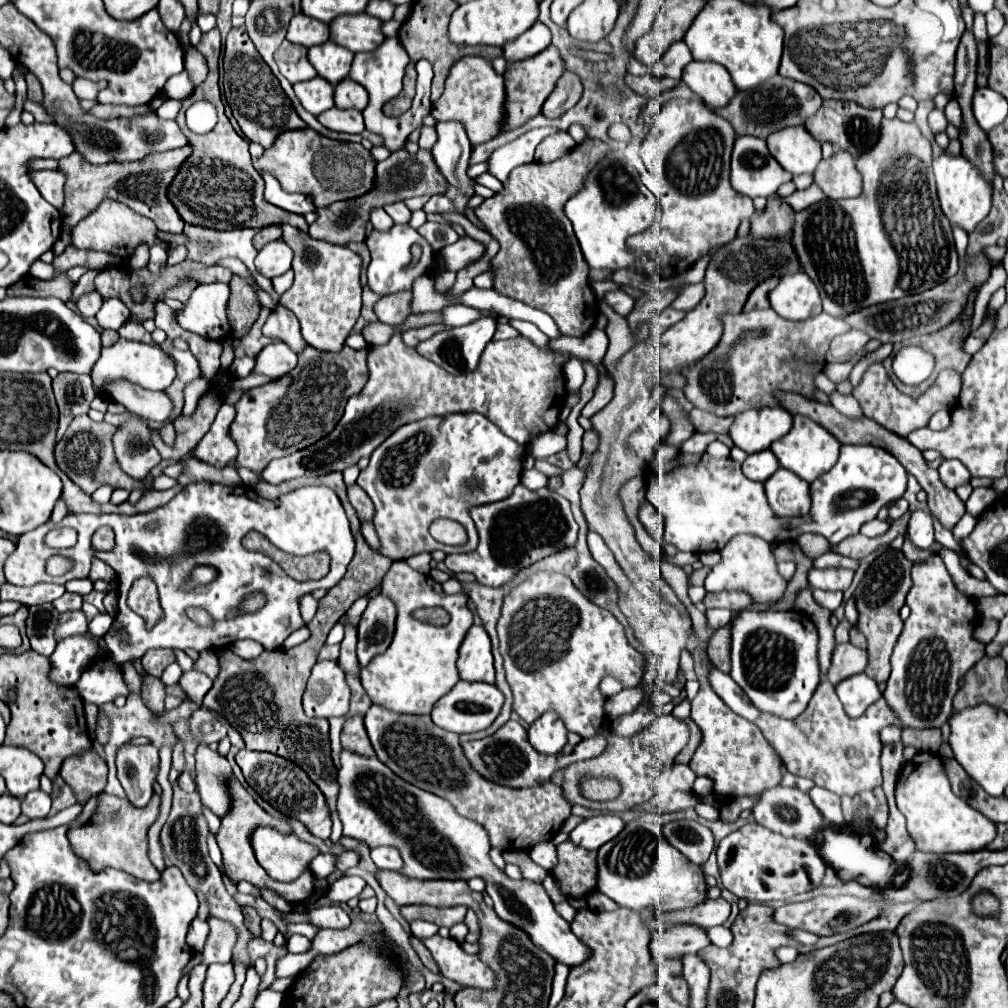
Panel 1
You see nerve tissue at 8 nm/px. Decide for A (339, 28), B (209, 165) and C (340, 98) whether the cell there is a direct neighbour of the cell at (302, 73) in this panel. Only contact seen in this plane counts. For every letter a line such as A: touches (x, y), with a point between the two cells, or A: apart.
A: apart
B: apart
C: apart

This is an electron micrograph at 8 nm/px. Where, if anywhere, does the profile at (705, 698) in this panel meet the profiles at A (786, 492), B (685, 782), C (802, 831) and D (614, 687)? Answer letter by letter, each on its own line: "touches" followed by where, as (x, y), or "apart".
A: apart
B: touches (692, 770)
C: touches (769, 788)
D: apart

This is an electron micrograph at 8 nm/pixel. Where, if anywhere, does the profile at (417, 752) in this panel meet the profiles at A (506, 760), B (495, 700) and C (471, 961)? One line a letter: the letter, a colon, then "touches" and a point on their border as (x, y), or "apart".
A: touches (492, 781)
B: touches (442, 727)
C: apart

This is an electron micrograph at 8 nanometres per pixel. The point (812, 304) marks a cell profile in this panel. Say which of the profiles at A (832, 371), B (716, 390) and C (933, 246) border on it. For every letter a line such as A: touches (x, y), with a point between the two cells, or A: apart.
A: apart
B: touches (790, 319)
C: touches (816, 286)

